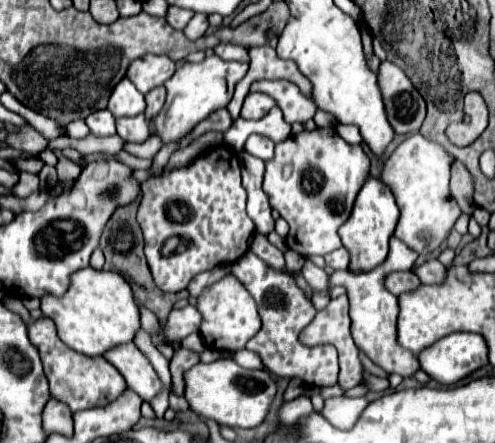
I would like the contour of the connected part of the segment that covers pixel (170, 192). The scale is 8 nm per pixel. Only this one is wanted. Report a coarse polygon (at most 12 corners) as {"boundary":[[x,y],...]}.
{"boundary":[[224,146],[142,184],[154,282],[246,254],[242,164]]}

